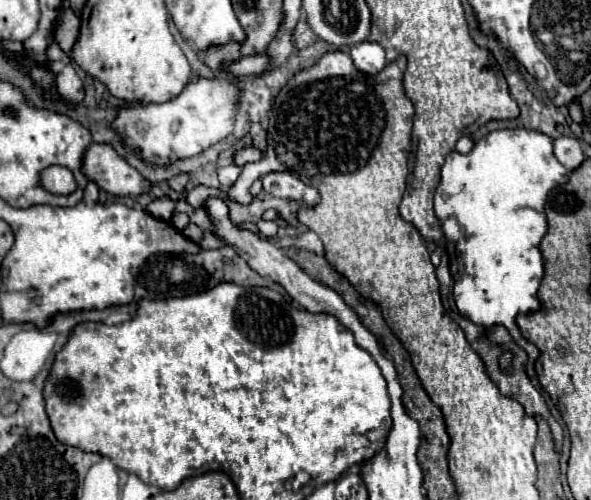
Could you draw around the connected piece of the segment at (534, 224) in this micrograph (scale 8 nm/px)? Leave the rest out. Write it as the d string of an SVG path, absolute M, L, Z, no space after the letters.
M499 129L487 133L467 153L449 153L441 167L441 181L435 191L435 215L443 223L447 237L449 271L453 277L453 297L461 315L471 319L475 325L491 327L503 325L513 341L527 353L527 375L533 377L533 363L539 355L537 347L525 341L519 333L515 317L519 313L531 313L539 309L537 289L543 277L543 259L539 241L547 231L543 205L547 193L565 183L569 177L567 169L553 155L553 139L535 129Z

